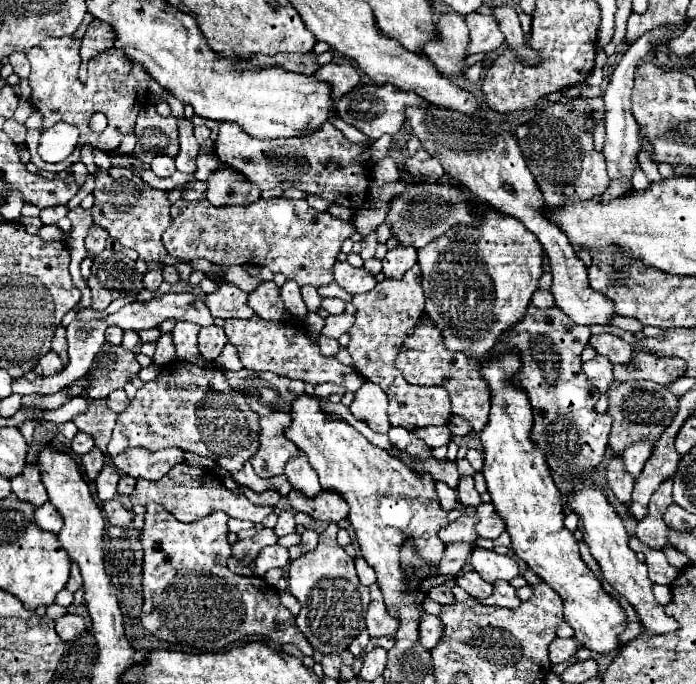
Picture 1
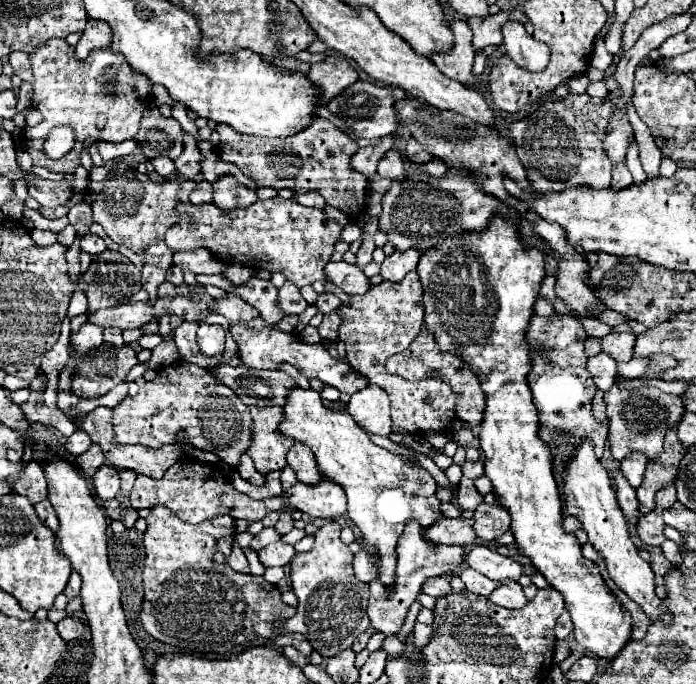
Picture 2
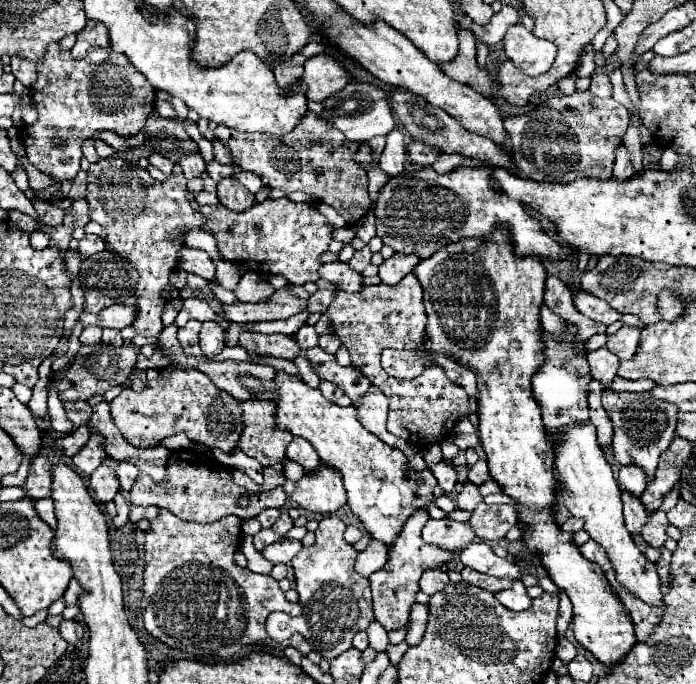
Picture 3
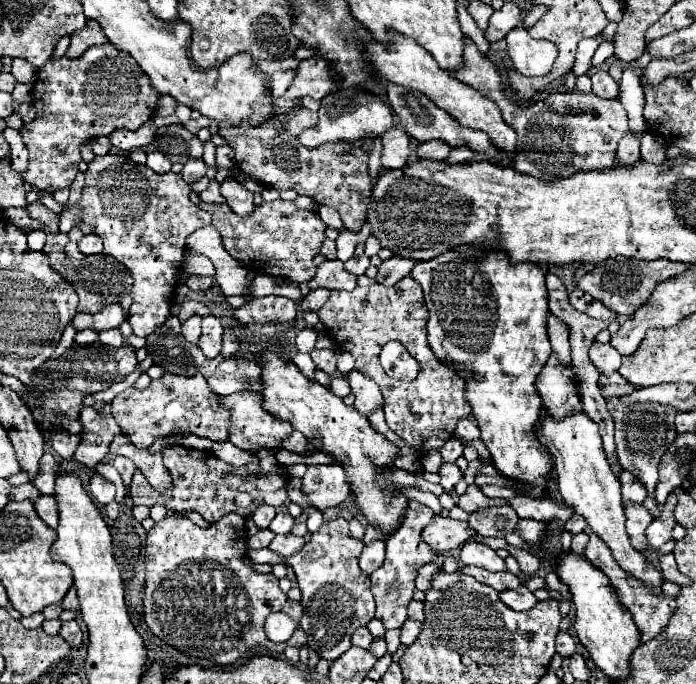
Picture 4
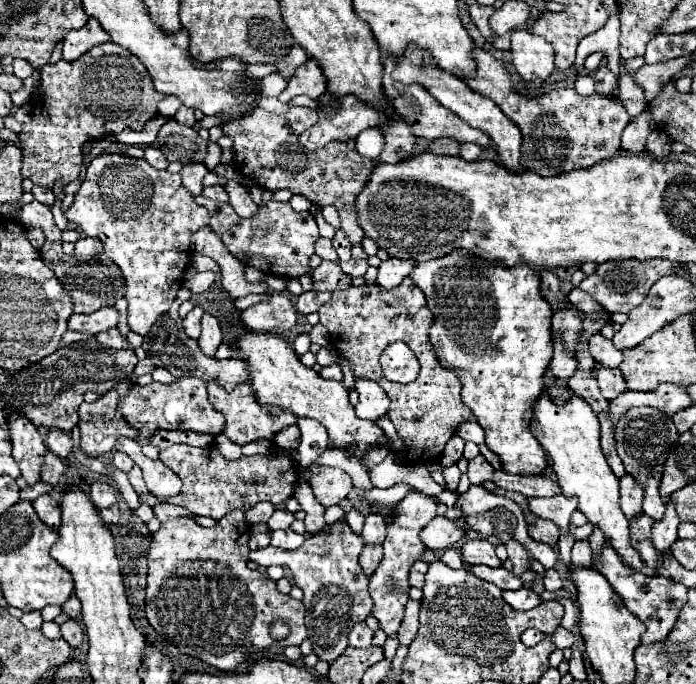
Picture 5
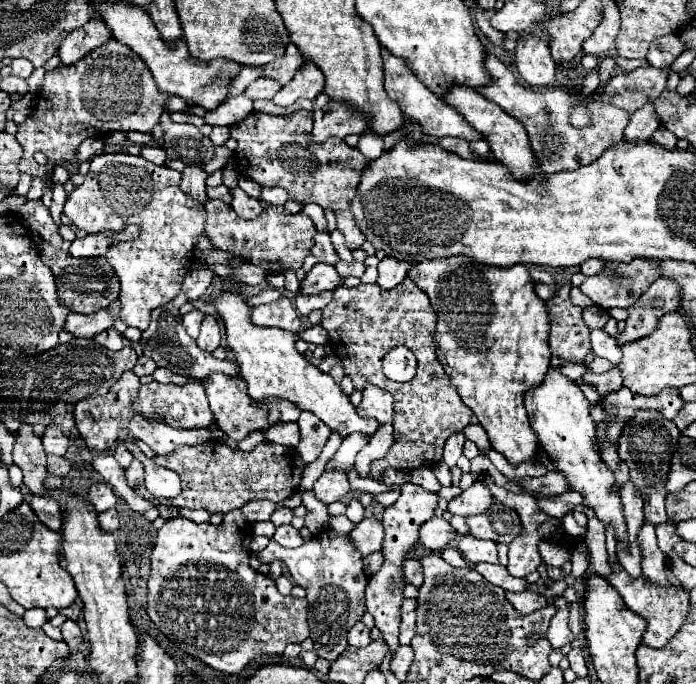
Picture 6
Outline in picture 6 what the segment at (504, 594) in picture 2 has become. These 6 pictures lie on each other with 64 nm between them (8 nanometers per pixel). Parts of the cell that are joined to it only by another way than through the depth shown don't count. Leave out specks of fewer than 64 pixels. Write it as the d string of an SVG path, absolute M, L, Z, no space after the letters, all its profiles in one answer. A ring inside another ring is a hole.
M532 590L526 592L506 592L506 600L520 612L520 614L530 614L534 610L540 610L548 604L548 600L542 594L536 594Z

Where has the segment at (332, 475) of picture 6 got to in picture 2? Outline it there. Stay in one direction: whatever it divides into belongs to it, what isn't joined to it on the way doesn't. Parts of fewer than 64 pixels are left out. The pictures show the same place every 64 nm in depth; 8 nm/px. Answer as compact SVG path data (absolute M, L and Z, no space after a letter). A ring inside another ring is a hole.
M320 480L318 486L306 486L296 482L286 492L286 496L294 510L300 510L310 518L338 520L346 514L344 490L330 480Z

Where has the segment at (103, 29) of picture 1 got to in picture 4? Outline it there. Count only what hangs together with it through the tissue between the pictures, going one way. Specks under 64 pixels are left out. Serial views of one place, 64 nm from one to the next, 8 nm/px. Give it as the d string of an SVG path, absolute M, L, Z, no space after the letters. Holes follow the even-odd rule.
M88 20L86 26L92 26L92 28L82 28L80 32L74 32L72 34L72 44L70 44L68 52L66 52L68 58L78 58L90 46L100 46L100 44L106 44L108 42L104 30L100 28L100 24L96 20Z

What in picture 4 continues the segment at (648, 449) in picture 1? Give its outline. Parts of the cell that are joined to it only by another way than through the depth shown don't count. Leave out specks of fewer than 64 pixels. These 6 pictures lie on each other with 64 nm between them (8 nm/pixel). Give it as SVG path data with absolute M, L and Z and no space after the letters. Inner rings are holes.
M622 470L618 480L622 484L622 500L624 502L636 502L636 504L644 502L644 496L648 496L648 492L644 492L644 484L640 484L640 480L636 480L636 476L632 476L632 472Z

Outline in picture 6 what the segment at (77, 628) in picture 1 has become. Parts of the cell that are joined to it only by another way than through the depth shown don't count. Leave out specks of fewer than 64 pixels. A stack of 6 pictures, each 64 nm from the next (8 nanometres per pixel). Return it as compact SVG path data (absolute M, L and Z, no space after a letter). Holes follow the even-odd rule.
M66 620L62 626L62 636L64 636L64 642L74 650L82 644L82 632L80 632L80 626L74 622L74 620Z

